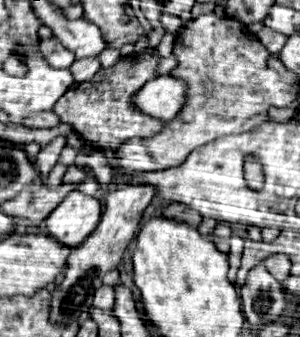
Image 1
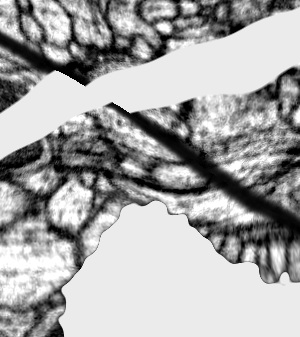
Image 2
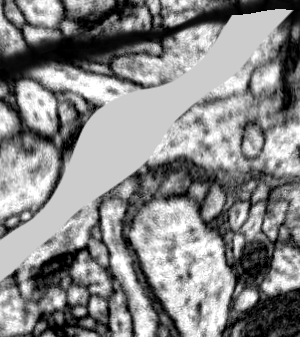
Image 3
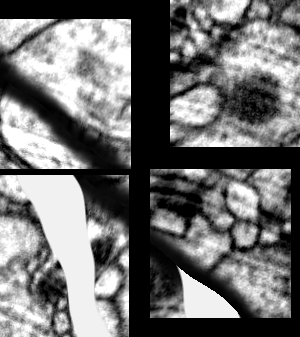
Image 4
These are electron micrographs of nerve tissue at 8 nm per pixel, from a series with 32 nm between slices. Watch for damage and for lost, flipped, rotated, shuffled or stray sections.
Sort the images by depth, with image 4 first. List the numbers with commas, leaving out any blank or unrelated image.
4, 1, 2, 3

